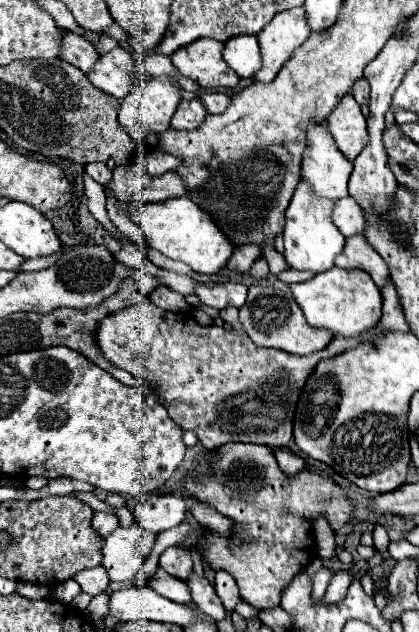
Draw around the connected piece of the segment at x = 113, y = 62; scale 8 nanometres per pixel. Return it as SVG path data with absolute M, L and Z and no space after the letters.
M117 46L115 50L99 56L93 70L87 72L87 78L91 78L91 84L95 84L95 88L121 100L131 90L131 68L131 54Z

